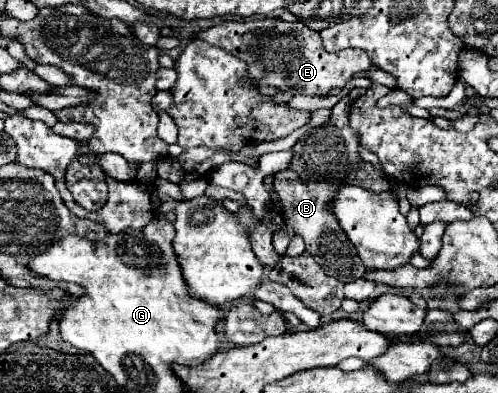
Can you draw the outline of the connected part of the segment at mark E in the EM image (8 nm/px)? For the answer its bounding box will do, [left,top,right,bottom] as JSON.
[196,19,372,97]

